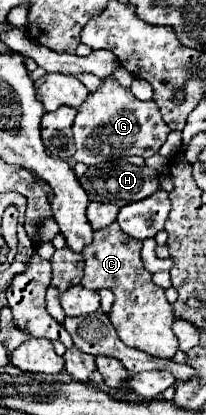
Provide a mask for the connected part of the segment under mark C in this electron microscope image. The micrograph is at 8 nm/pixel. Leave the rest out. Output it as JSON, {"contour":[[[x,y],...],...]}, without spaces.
{"contour":[[[111,223],[109,227],[95,231],[93,243],[83,251],[85,267],[83,286],[87,289],[107,287],[115,293],[115,303],[111,307],[111,323],[117,329],[119,339],[135,349],[141,349],[153,357],[173,359],[179,349],[177,337],[171,331],[173,311],[165,299],[165,289],[157,287],[151,281],[151,273],[145,271],[141,263],[141,241],[129,237],[121,231],[119,223]]]}

